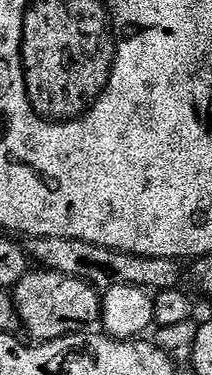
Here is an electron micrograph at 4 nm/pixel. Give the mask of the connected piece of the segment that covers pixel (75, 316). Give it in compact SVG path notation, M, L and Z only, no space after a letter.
M34 269L19 281L16 288L16 315L34 341L62 339L66 335L89 332L100 319L100 295L93 287L54 271Z

